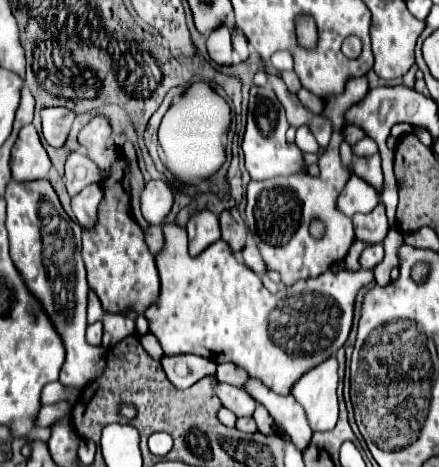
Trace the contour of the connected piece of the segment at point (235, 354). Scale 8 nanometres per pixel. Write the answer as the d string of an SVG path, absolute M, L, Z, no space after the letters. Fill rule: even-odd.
M173 223L163 225L163 235L165 245L155 255L161 279L159 301L155 301L155 305L143 313L149 321L149 331L159 339L163 351L167 355L195 353L215 363L235 363L237 367L245 369L249 377L261 379L279 395L289 395L291 385L299 381L301 373L311 371L315 365L323 363L327 357L333 357L337 349L343 347L353 323L353 303L357 291L363 285L375 281L373 271L367 269L337 271L335 275L323 273L317 279L297 281L295 285L279 287L277 293L269 293L263 287L259 275L253 273L243 261L239 261L223 239L209 245L201 255L191 257L187 253L187 233L183 227L177 227Z

